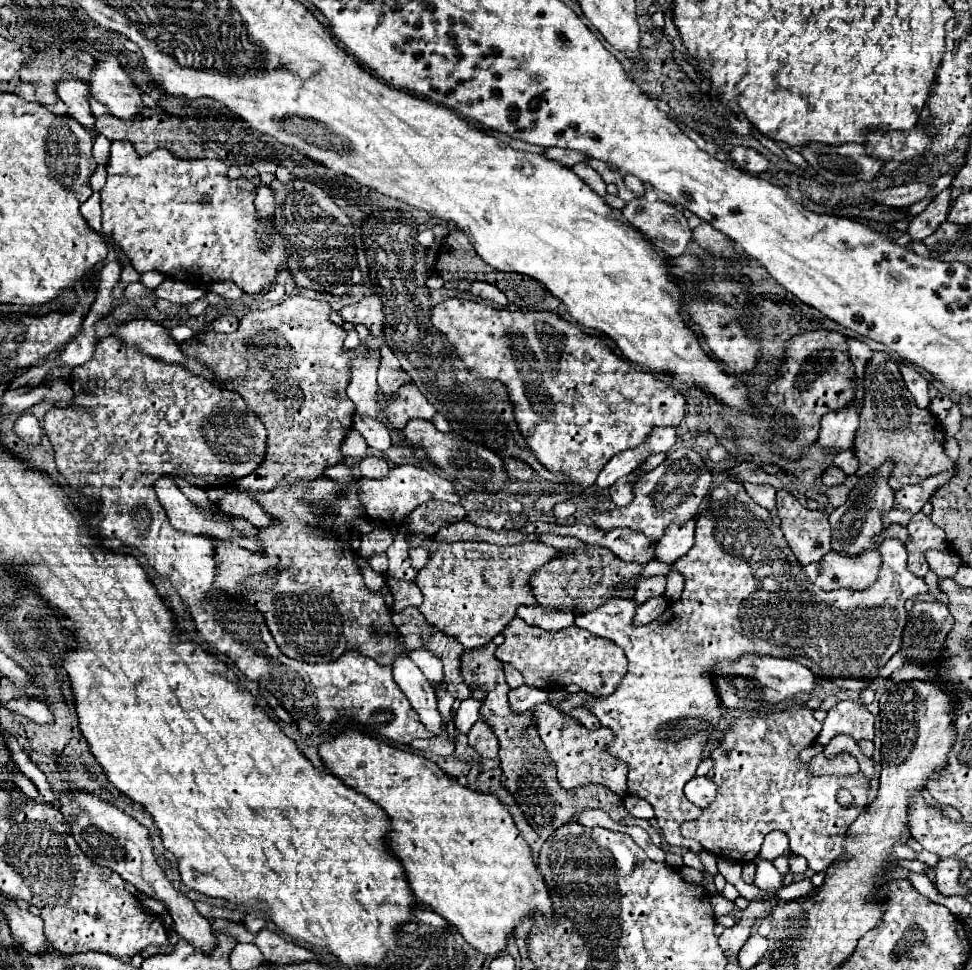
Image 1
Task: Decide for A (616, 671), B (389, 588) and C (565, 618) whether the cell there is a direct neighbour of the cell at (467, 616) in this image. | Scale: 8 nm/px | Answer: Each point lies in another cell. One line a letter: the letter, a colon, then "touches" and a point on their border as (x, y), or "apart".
A: touches (508, 623)
B: touches (420, 591)
C: touches (524, 604)

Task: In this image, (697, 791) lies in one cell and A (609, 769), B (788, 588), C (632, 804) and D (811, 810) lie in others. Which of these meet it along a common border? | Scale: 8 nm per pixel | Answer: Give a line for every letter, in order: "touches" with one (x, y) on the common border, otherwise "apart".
A: apart
B: touches (687, 798)
C: apart
D: touches (715, 791)

